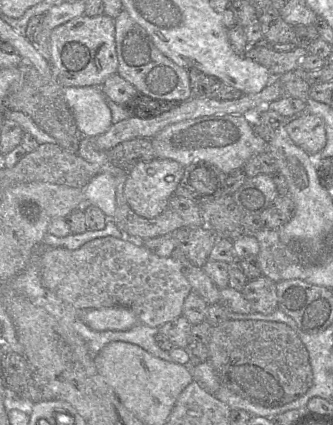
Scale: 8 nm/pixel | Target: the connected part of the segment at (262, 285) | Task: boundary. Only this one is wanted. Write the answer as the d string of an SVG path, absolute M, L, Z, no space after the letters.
M268 277L249 280L241 292L250 302L253 312L271 314L278 308L276 282Z

